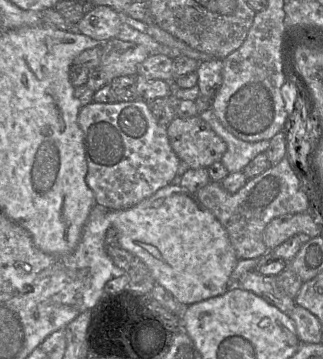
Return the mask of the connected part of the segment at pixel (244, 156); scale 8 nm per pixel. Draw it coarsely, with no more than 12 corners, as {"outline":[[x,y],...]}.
{"outline":[[211,109],[199,117],[225,142],[220,162],[229,173],[241,172],[269,147],[234,137]]}

